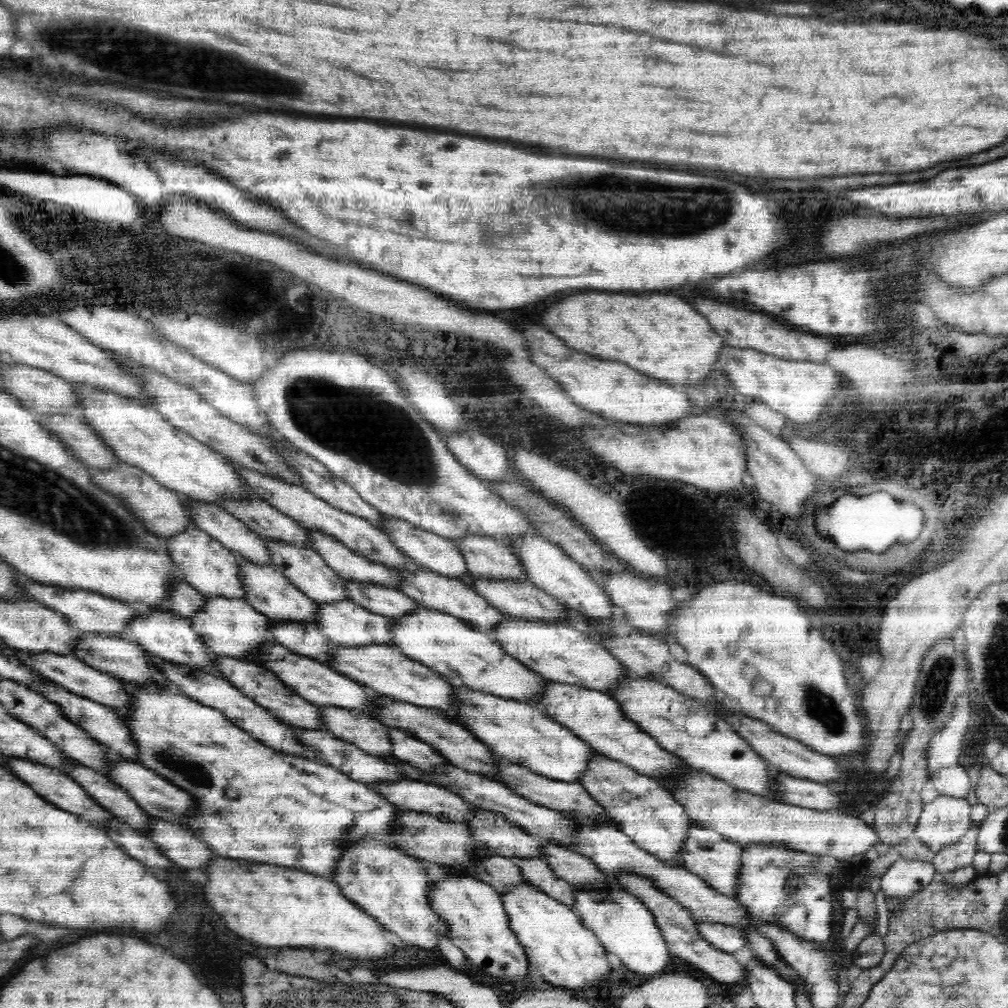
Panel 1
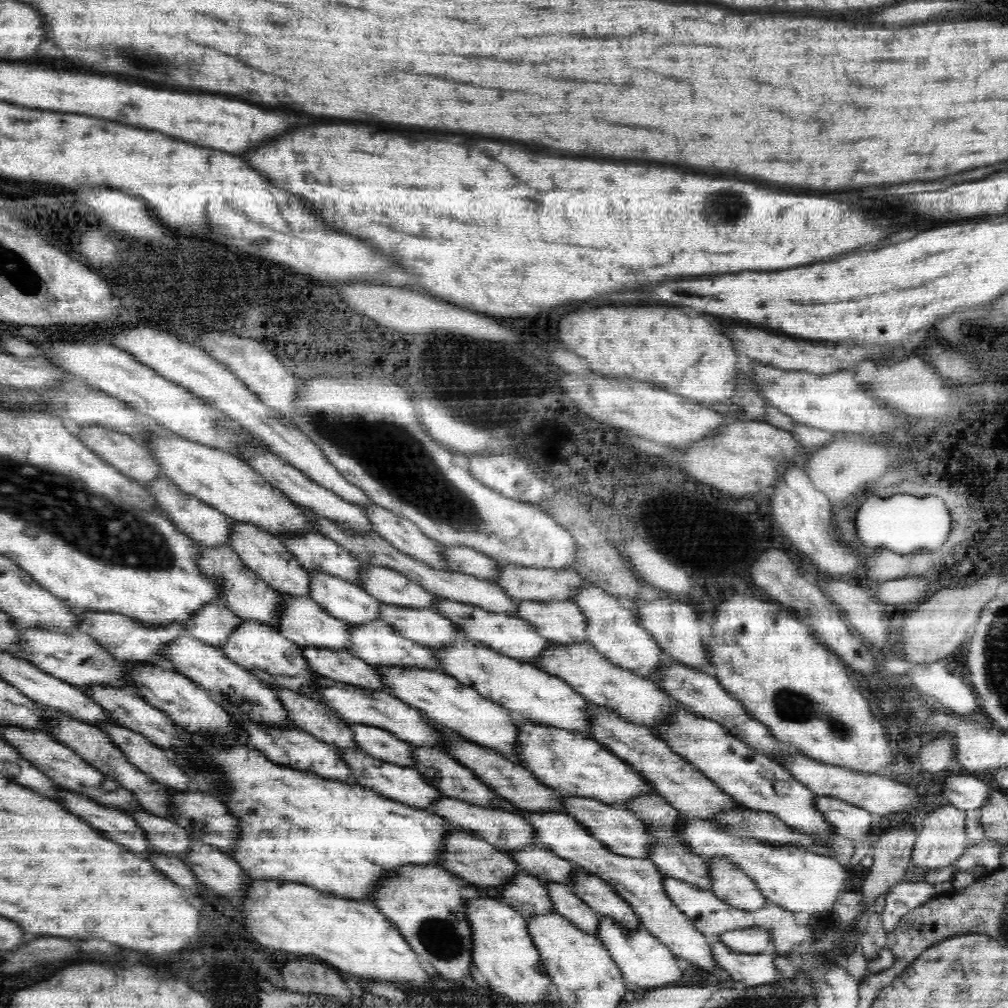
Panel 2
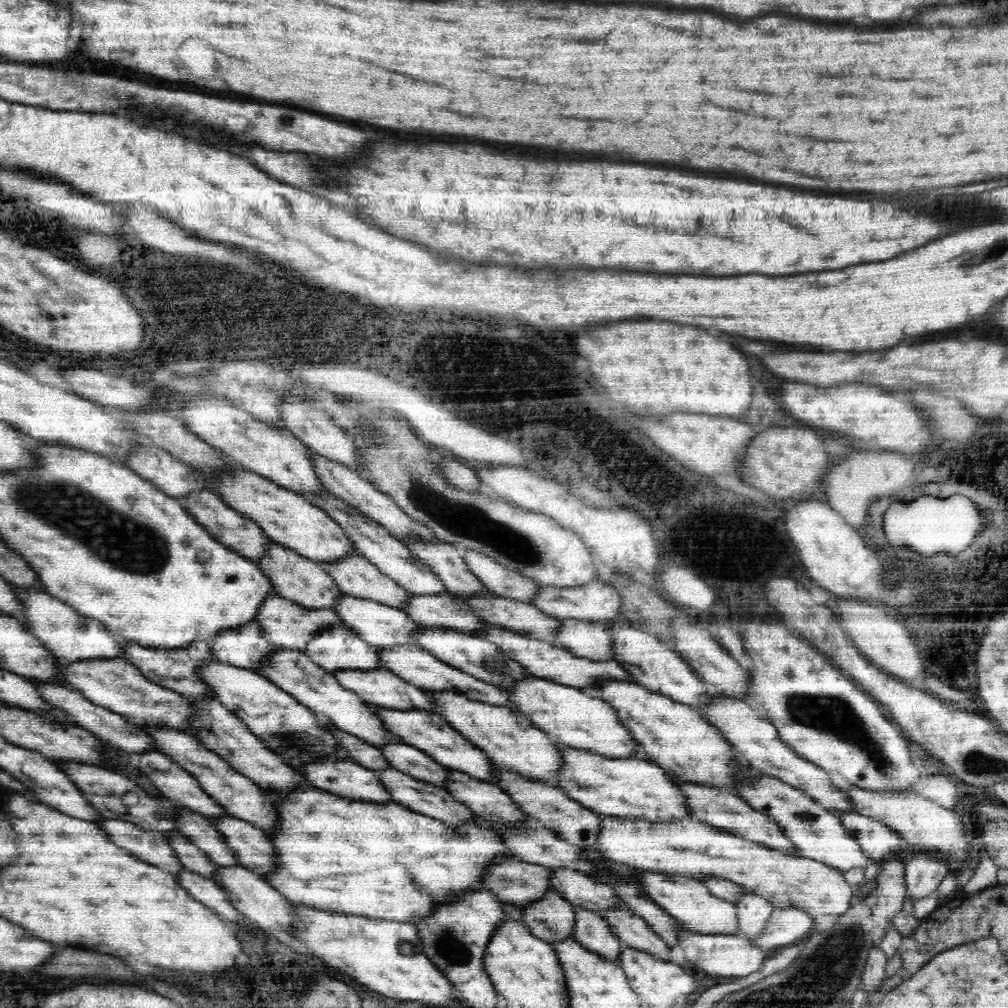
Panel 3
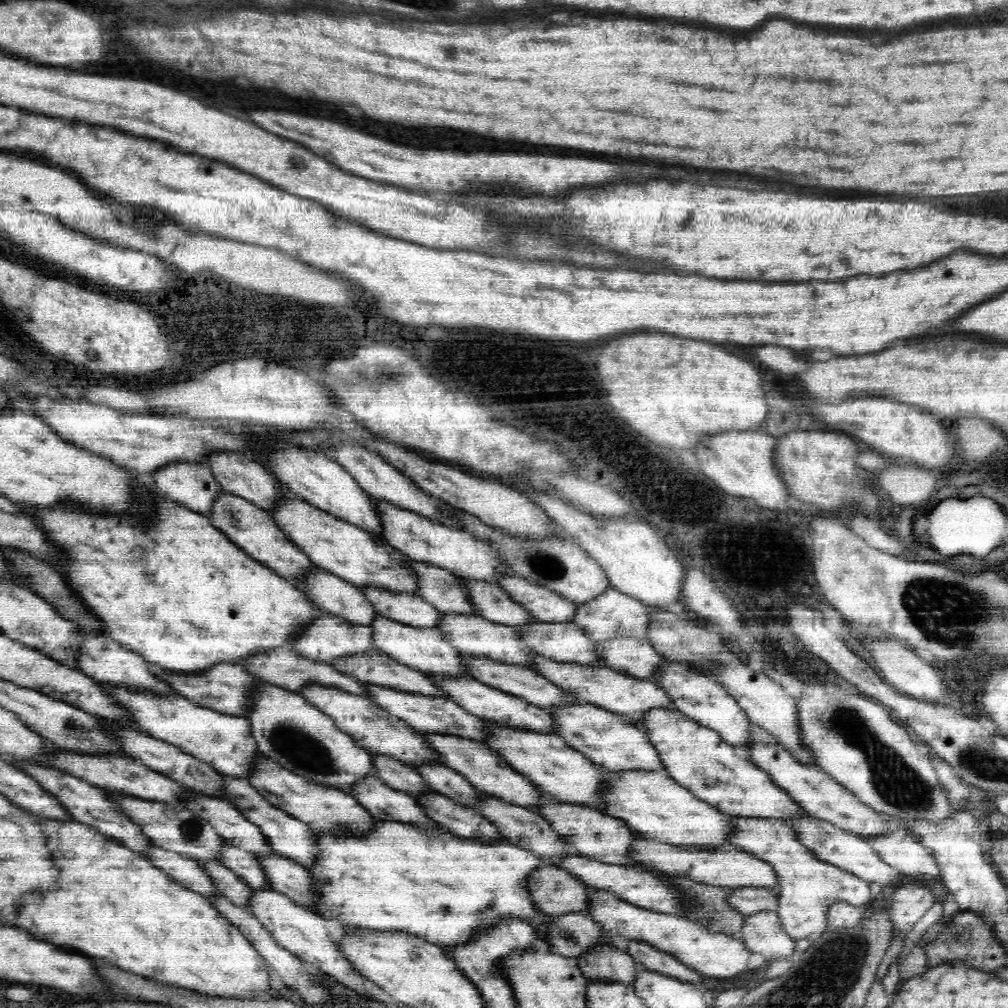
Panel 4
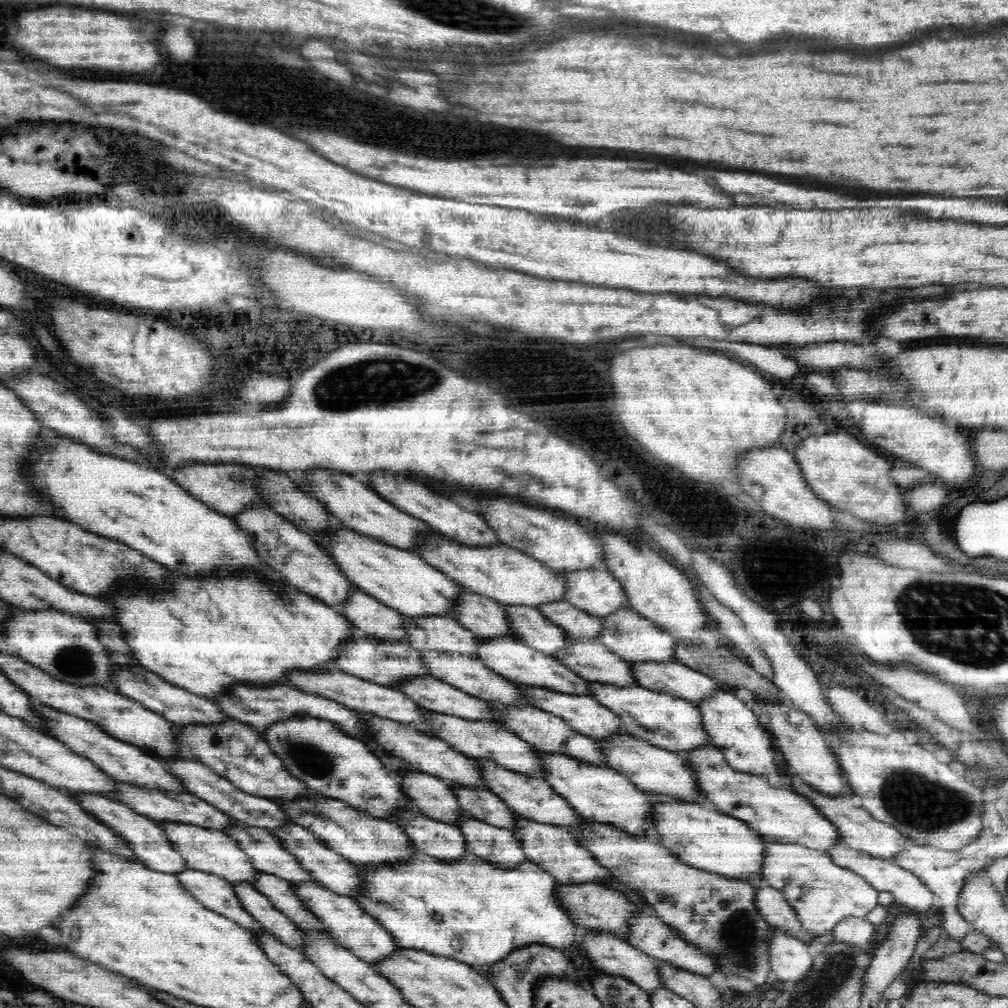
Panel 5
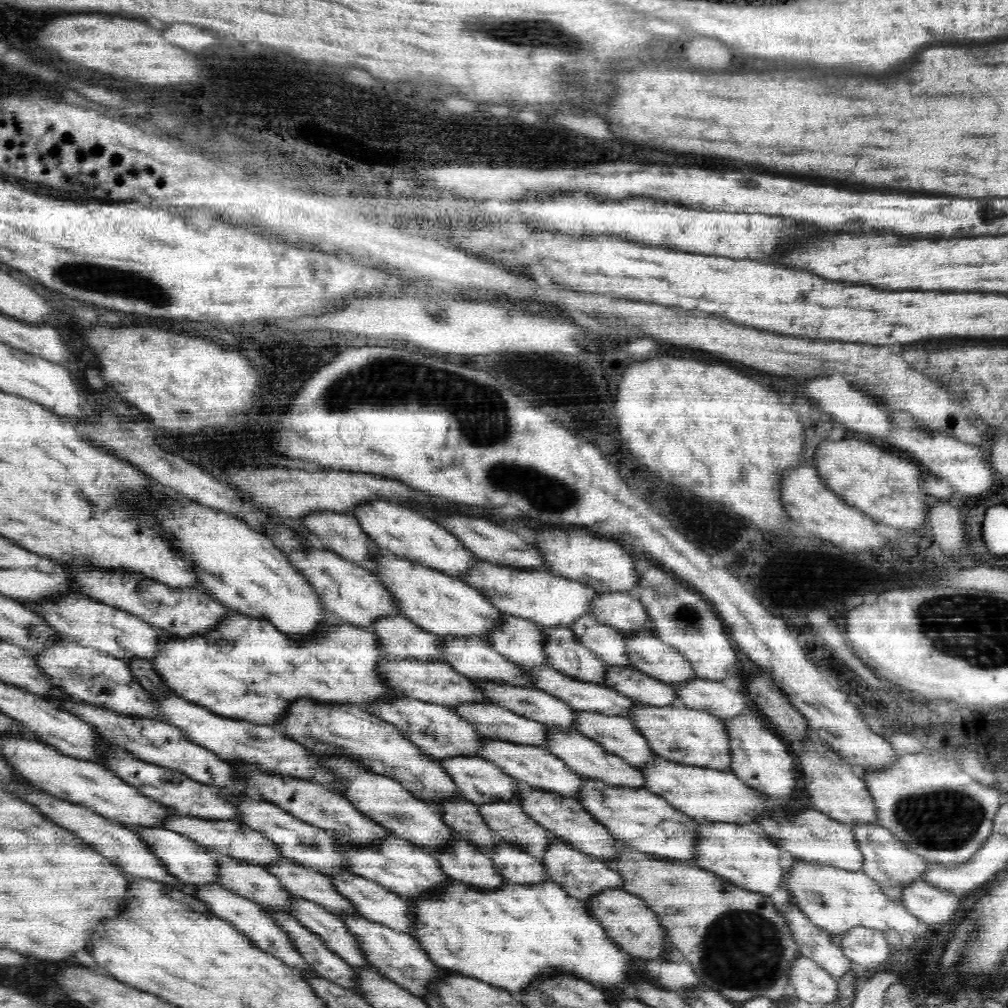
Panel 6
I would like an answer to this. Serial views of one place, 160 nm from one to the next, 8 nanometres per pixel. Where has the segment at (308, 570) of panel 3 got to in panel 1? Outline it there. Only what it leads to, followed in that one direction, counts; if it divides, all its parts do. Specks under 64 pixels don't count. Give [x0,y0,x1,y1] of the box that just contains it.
[180,493,272,565]

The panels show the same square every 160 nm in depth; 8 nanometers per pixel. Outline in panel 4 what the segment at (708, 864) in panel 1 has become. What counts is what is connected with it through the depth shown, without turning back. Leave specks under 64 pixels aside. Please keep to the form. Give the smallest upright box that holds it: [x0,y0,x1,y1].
[739,912,797,966]

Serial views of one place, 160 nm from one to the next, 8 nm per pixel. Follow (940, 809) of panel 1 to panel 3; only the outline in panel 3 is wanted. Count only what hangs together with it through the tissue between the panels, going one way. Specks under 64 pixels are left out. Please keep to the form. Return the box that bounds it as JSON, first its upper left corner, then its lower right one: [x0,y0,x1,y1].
[904,850,950,903]

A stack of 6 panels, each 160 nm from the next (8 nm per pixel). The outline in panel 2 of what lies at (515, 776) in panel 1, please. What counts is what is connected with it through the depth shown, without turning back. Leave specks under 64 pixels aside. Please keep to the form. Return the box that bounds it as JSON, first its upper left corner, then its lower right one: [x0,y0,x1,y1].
[558,791,652,859]

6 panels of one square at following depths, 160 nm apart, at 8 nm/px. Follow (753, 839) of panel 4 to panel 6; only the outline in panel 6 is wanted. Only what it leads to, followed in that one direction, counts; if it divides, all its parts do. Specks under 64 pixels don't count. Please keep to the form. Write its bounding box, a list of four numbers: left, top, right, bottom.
[784,859,930,944]

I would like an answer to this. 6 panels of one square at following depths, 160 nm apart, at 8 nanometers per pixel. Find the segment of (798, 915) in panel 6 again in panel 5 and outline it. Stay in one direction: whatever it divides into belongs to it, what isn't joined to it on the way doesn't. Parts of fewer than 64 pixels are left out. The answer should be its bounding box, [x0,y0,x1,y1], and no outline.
[756,887,814,946]

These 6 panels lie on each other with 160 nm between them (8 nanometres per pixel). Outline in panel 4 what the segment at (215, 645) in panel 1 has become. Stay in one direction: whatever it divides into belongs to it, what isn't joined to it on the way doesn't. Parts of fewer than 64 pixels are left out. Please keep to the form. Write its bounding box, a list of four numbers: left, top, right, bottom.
[299,684,442,766]

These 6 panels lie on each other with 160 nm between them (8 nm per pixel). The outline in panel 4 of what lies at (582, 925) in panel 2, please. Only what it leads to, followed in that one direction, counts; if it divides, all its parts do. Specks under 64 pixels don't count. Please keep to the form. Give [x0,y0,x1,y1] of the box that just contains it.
[578,935,637,988]

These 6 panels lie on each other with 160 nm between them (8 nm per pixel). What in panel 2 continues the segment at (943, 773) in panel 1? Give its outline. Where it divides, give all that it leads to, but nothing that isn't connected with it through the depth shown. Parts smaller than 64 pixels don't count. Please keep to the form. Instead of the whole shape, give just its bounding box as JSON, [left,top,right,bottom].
[943,772,991,810]

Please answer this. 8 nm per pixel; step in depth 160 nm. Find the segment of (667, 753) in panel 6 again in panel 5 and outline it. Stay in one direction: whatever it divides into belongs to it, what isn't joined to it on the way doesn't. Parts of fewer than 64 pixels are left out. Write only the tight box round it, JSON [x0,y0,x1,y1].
[588,681,711,758]

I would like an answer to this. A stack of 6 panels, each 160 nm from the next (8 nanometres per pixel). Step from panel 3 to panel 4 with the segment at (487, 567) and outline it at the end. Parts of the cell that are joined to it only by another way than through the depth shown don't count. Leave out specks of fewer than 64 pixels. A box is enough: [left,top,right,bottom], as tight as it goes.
[498,574,578,623]

